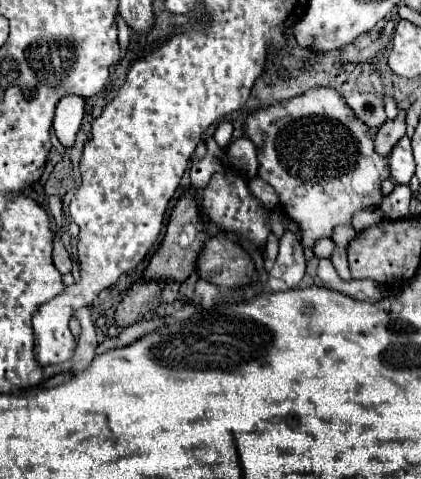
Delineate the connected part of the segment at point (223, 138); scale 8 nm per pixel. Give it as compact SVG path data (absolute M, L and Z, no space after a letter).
M221 121L221 123L217 125L217 129L215 129L213 139L215 139L217 145L223 149L223 147L229 145L229 141L231 141L231 133L233 133L233 125L227 123L227 121Z

